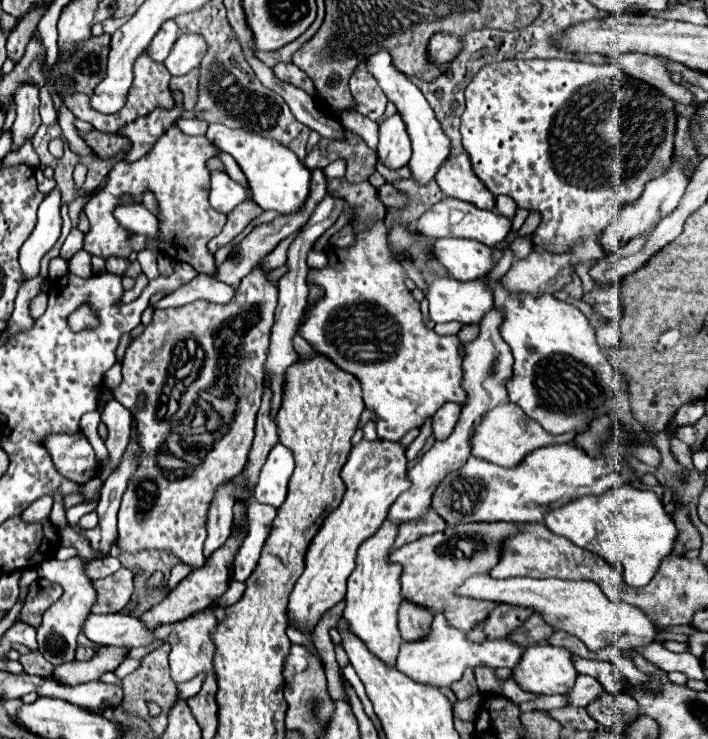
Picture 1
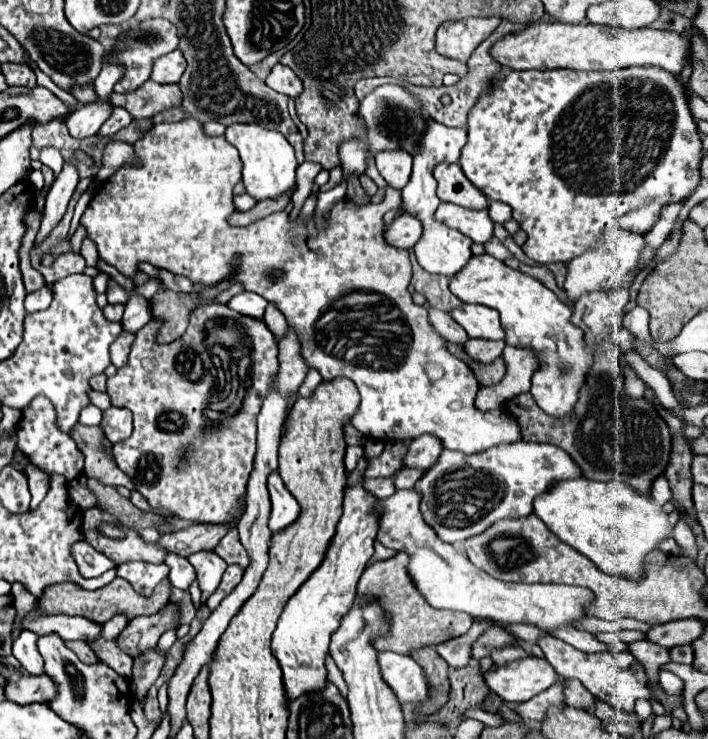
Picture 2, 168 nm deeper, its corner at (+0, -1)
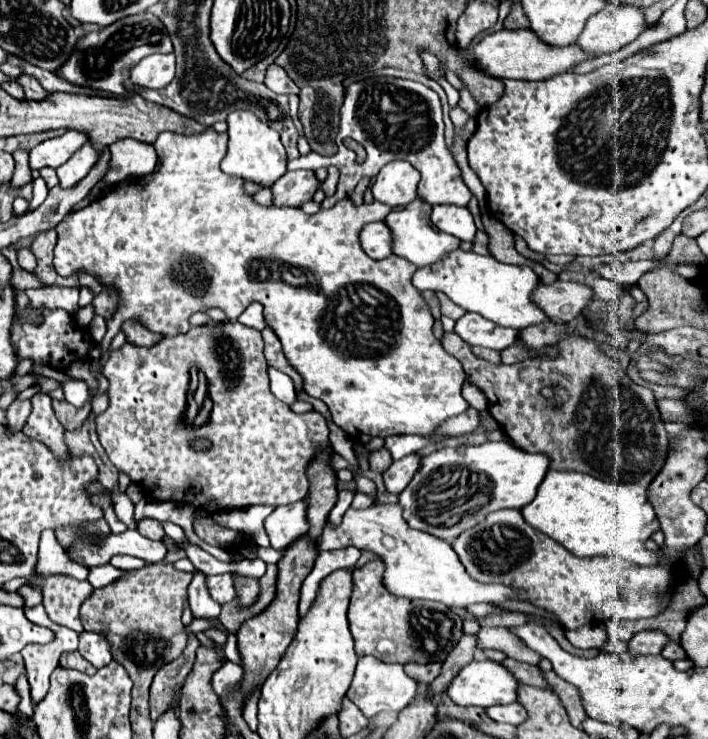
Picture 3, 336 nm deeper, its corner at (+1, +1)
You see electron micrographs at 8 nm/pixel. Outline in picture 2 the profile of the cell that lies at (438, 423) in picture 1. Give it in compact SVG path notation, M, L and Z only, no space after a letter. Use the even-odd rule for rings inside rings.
M423 435L413 439L403 457L403 469L423 469L423 471L429 469L437 461L441 449L443 445L439 443L437 437Z

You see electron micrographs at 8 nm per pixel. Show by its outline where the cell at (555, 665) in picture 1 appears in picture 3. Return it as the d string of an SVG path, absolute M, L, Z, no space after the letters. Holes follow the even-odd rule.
M480 659L468 663L450 683L448 695L458 705L492 707L514 703L520 681L498 661Z

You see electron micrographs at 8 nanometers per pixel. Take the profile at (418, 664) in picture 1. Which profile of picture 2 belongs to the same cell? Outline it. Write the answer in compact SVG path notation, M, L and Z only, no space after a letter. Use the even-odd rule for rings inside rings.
M383 651L377 657L383 681L393 689L397 701L403 703L421 703L429 695L429 685L421 665L409 657L391 651Z

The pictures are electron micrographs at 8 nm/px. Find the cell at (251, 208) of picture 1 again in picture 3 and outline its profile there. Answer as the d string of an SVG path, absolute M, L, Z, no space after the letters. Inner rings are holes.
M288 171L272 187L274 207L300 207L310 201L320 181L314 171Z

